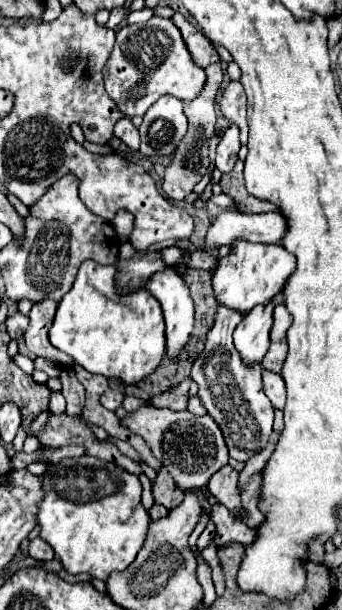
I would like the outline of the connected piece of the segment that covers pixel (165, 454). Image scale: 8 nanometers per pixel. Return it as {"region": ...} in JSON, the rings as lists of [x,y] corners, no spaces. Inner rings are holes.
{"region":[[[146,405],[134,413],[128,413],[122,423],[146,441],[154,457],[170,471],[180,491],[208,485],[210,477],[228,463],[228,449],[222,431],[216,427],[210,415],[196,417],[190,411],[174,413],[170,409],[156,409]]]}

